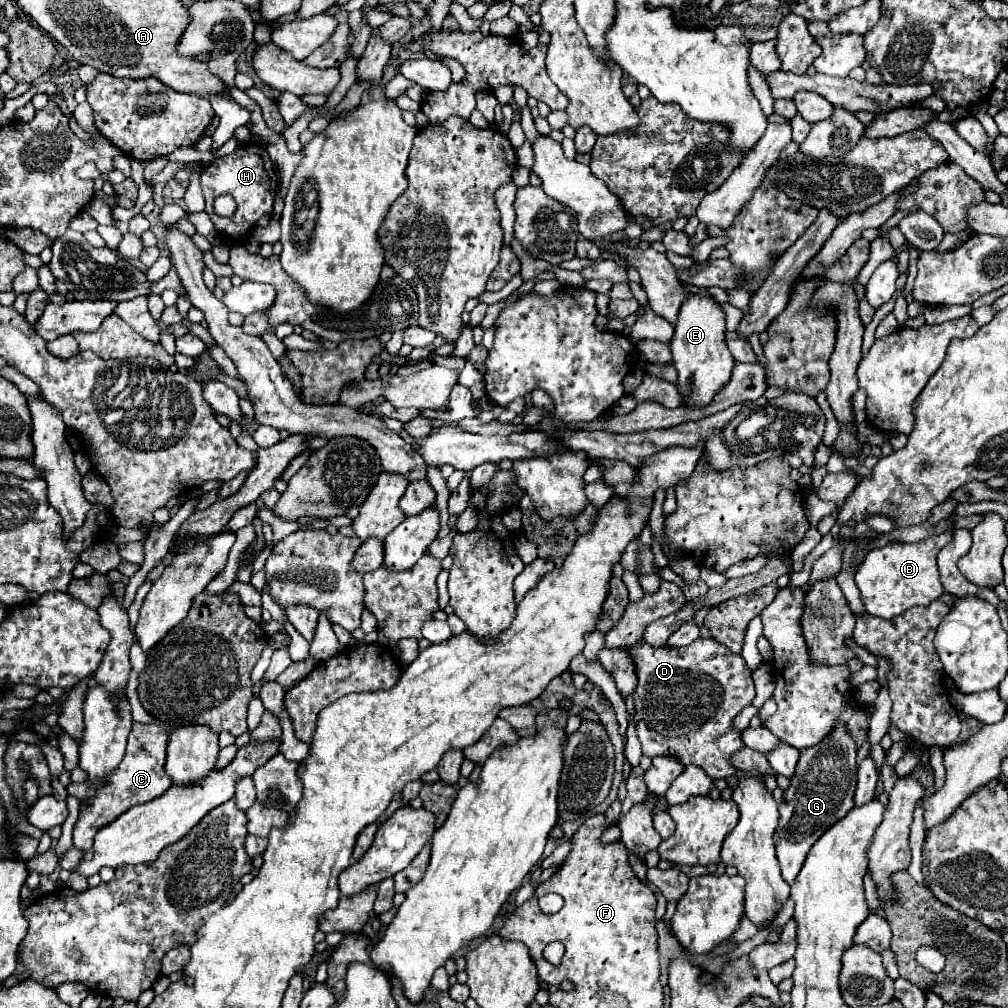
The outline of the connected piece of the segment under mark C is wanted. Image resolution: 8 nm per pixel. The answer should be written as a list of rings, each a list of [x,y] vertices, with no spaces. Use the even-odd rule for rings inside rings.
[[[133,722],[125,755],[107,782],[83,782],[75,784],[71,782],[67,786],[67,792],[75,796],[81,804],[79,810],[79,820],[73,830],[73,846],[77,850],[89,850],[93,836],[97,834],[99,828],[111,824],[119,814],[127,812],[135,804],[145,804],[157,796],[161,796],[173,782],[167,778],[165,772],[165,744],[167,744],[167,732],[159,724],[143,724],[143,722]]]

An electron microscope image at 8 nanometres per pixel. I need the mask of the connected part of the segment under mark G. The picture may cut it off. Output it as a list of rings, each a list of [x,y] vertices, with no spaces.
[[[843,722],[819,742],[819,746],[809,746],[801,752],[795,776],[789,788],[783,792],[783,802],[779,804],[779,826],[775,830],[777,858],[781,864],[781,874],[787,884],[797,878],[805,856],[813,842],[821,838],[835,822],[839,822],[855,804],[853,794],[857,786],[857,742],[847,734]]]

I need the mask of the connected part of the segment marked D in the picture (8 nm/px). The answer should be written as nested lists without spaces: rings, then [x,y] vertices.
[[[661,582],[659,592],[645,594],[645,598],[637,604],[629,604],[619,624],[607,632],[607,648],[627,648],[635,660],[635,668],[639,674],[639,684],[633,692],[635,698],[635,720],[637,720],[637,736],[643,746],[643,754],[649,758],[655,756],[677,756],[685,766],[695,764],[701,766],[711,778],[727,778],[737,770],[731,766],[731,756],[743,748],[741,734],[733,730],[733,718],[747,706],[751,706],[755,698],[755,686],[745,660],[737,654],[731,654],[723,644],[713,638],[699,638],[683,648],[653,648],[641,640],[647,624],[665,618],[683,608],[687,602],[683,590],[673,582]]]

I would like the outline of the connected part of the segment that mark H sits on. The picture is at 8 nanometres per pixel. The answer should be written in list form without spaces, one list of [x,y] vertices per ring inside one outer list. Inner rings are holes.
[[[243,144],[233,154],[217,158],[213,164],[209,164],[209,168],[201,174],[199,180],[201,180],[205,204],[207,204],[205,212],[209,214],[211,222],[215,224],[215,230],[229,238],[245,240],[249,236],[249,232],[255,228],[257,220],[261,216],[271,214],[271,210],[273,210],[273,200],[275,200],[275,192],[277,192],[277,176],[275,176],[275,168],[273,168],[273,162],[269,160],[267,150],[265,150],[265,160],[263,160],[259,144]],[[221,194],[231,194],[235,198],[237,212],[233,218],[221,218],[213,212],[213,200]]]

